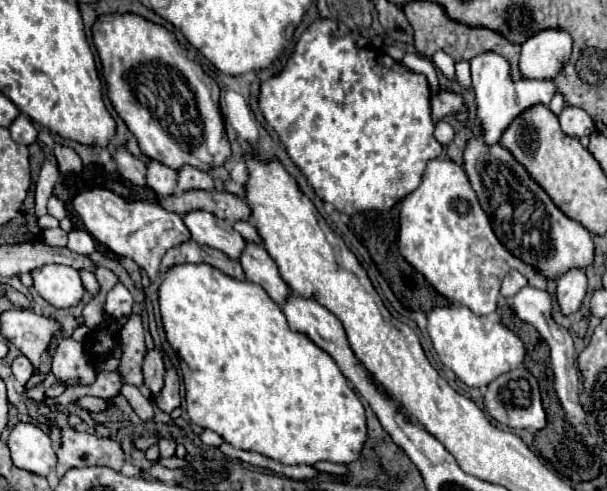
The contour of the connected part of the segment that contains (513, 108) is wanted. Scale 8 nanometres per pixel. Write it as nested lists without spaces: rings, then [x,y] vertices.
[[[481,52],[471,60],[471,78],[473,78],[473,92],[477,98],[477,114],[479,122],[485,130],[485,142],[495,144],[499,142],[503,130],[513,122],[513,116],[521,114],[525,108],[533,104],[549,104],[555,90],[553,80],[513,80],[509,64],[501,64],[501,54],[497,52]]]

